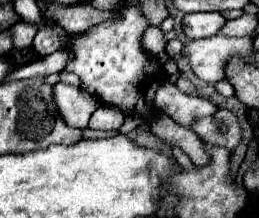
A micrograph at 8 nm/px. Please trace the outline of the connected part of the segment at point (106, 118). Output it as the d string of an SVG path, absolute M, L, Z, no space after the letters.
M101 106L91 116L88 127L93 130L117 131L126 115L118 109Z

